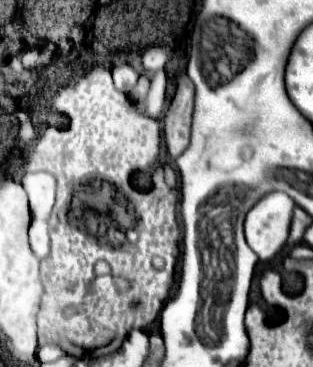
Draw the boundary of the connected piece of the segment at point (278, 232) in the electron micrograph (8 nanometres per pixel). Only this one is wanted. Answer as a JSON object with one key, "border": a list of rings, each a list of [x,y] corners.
{"border":[[[270,192],[246,214],[246,242],[266,262],[288,242],[296,202],[284,192]]]}

